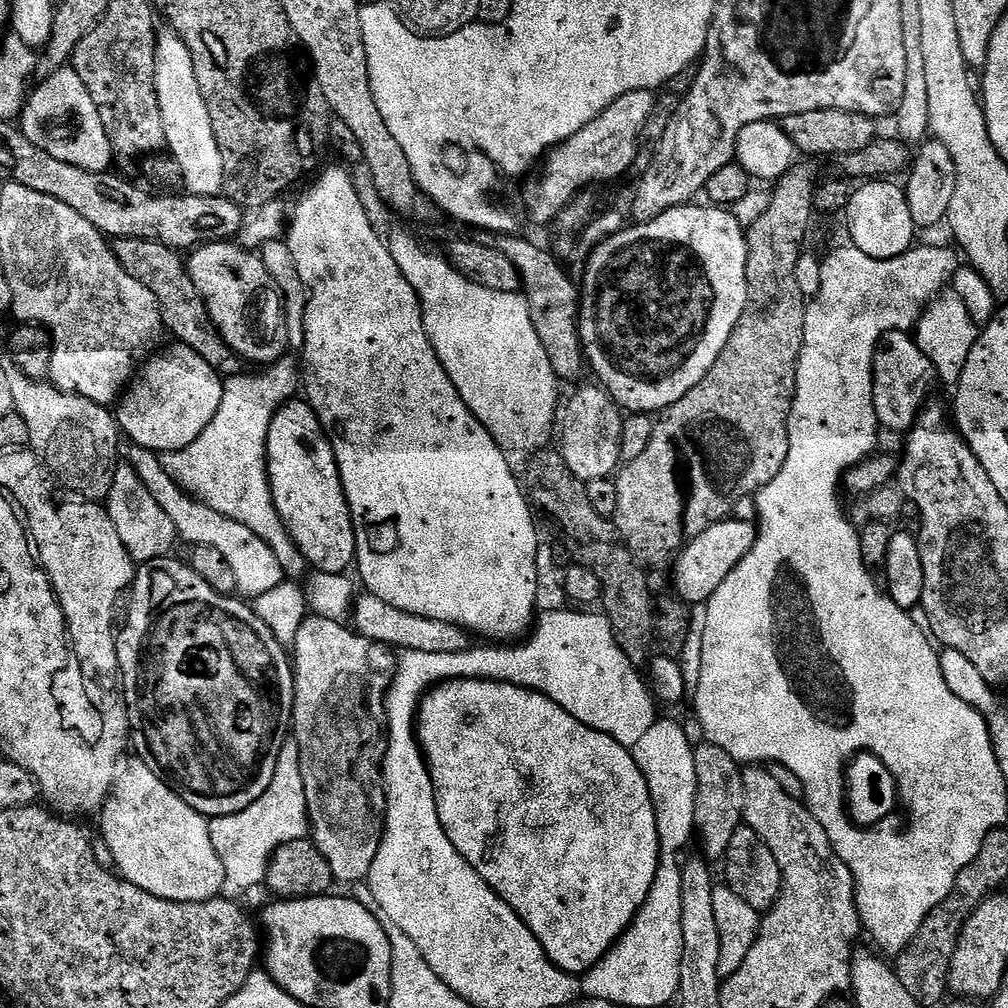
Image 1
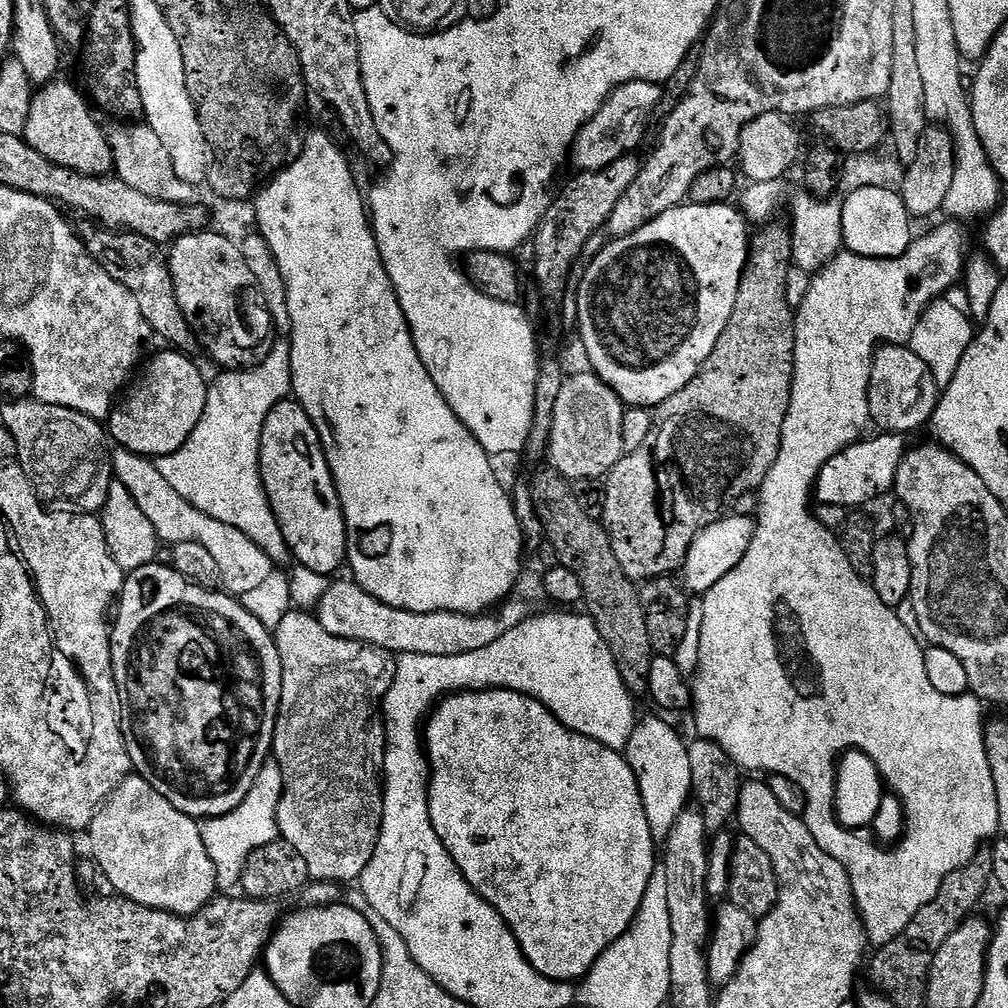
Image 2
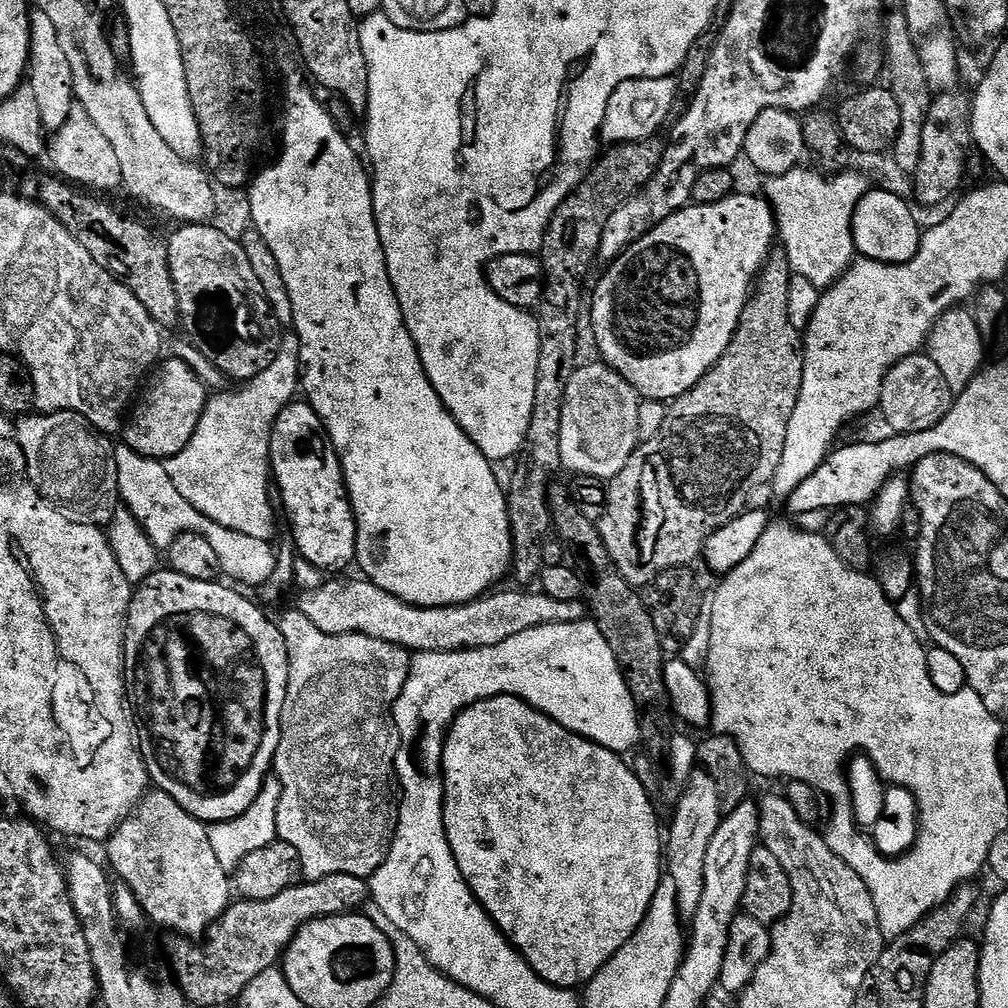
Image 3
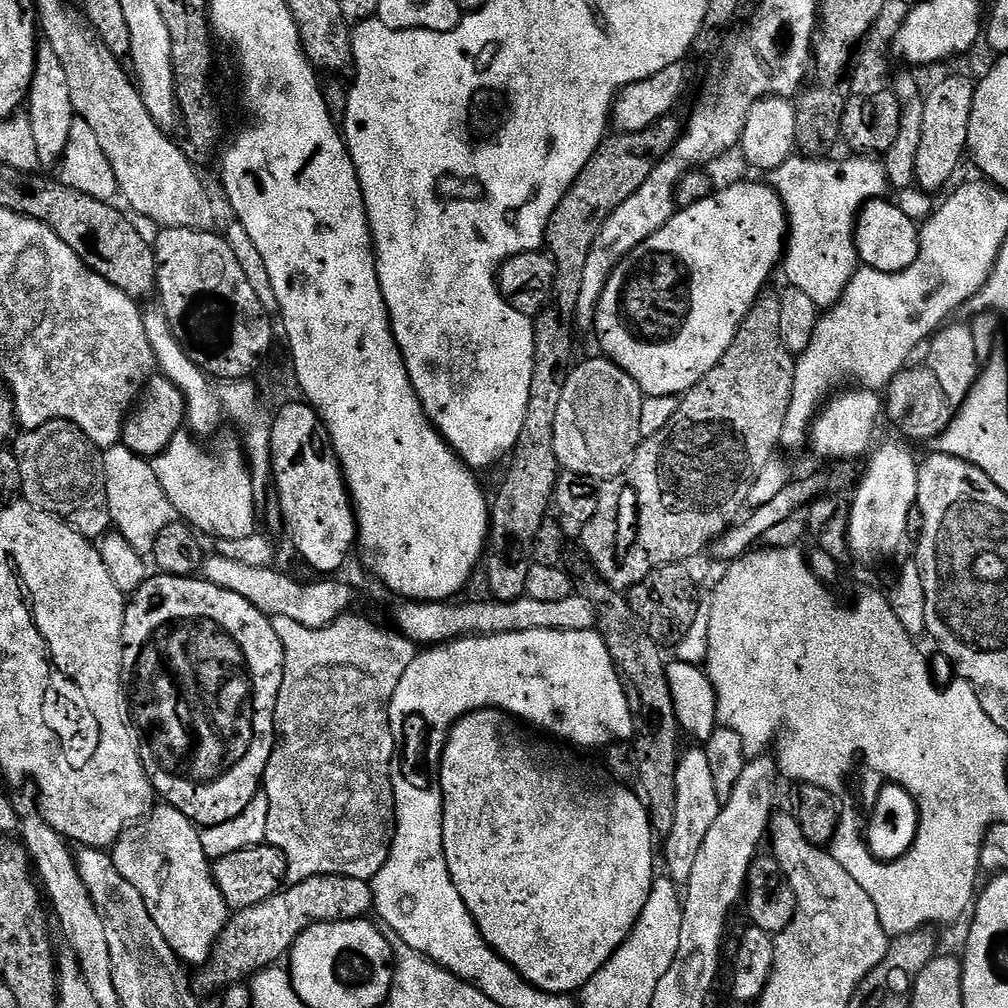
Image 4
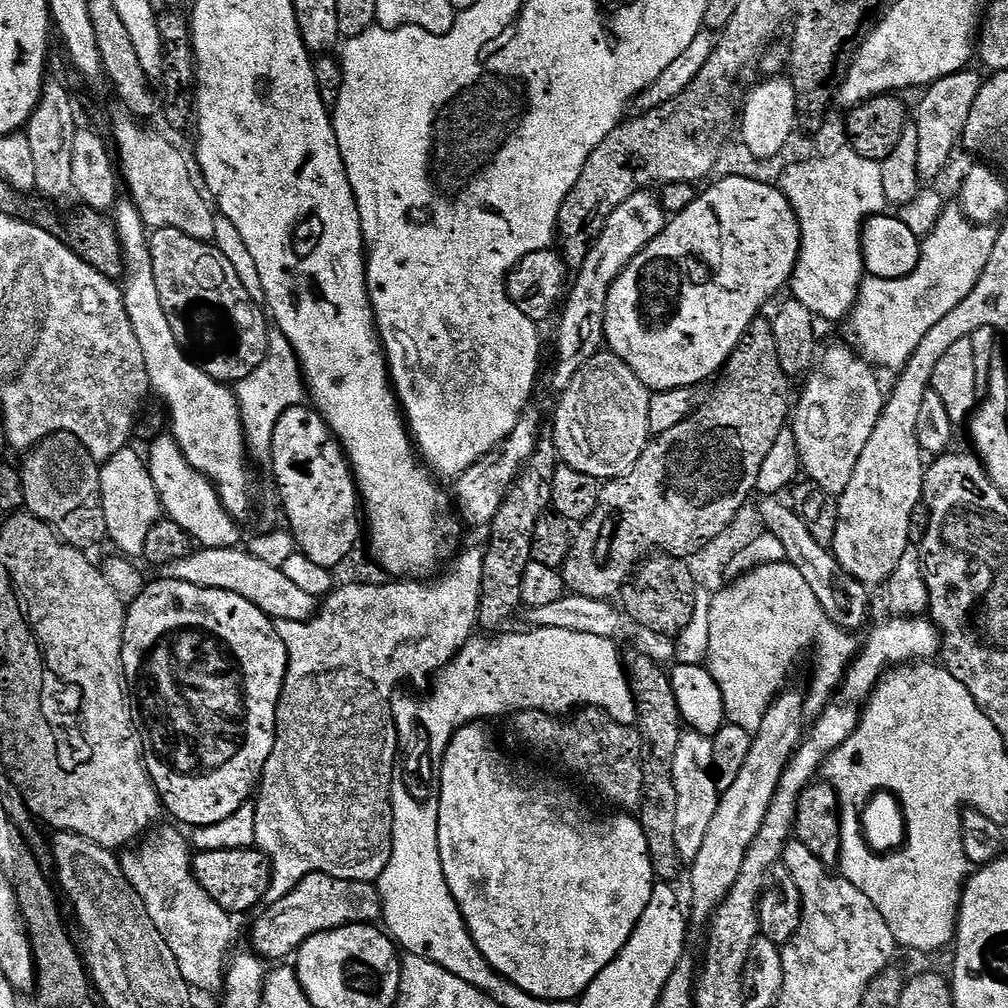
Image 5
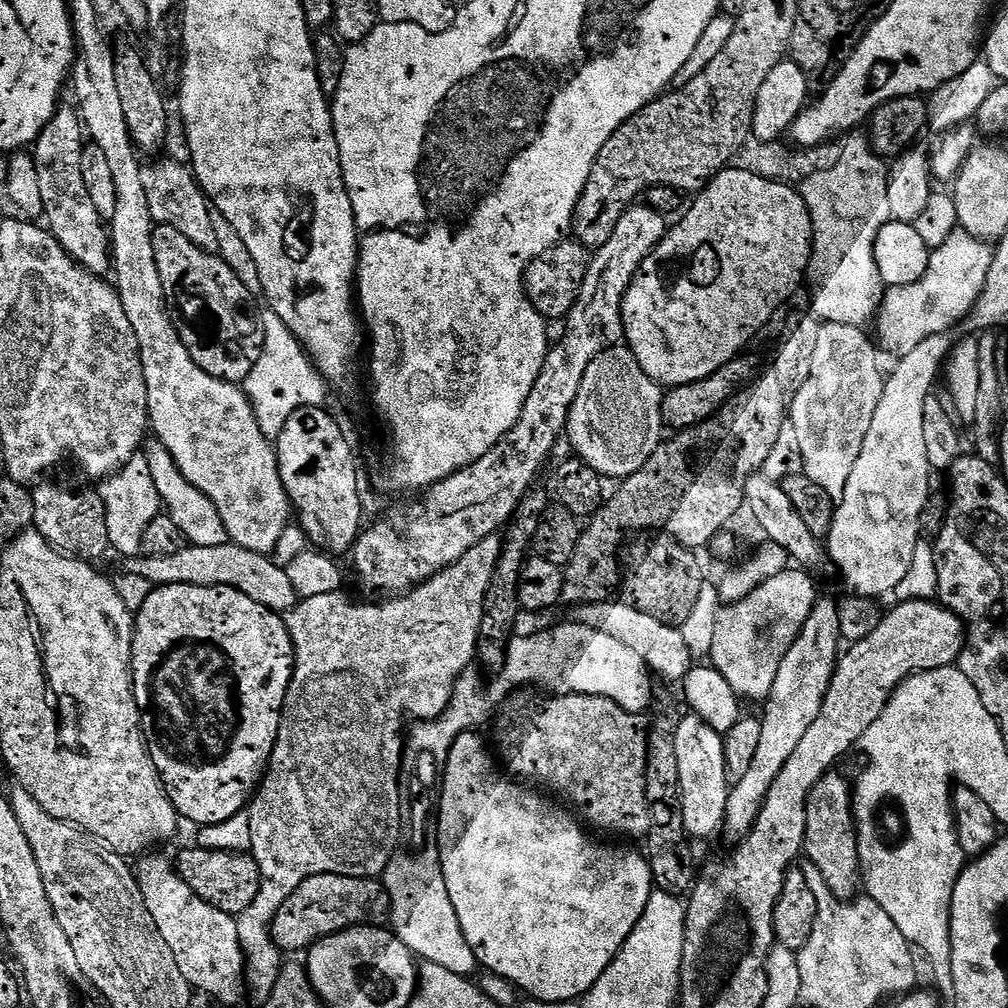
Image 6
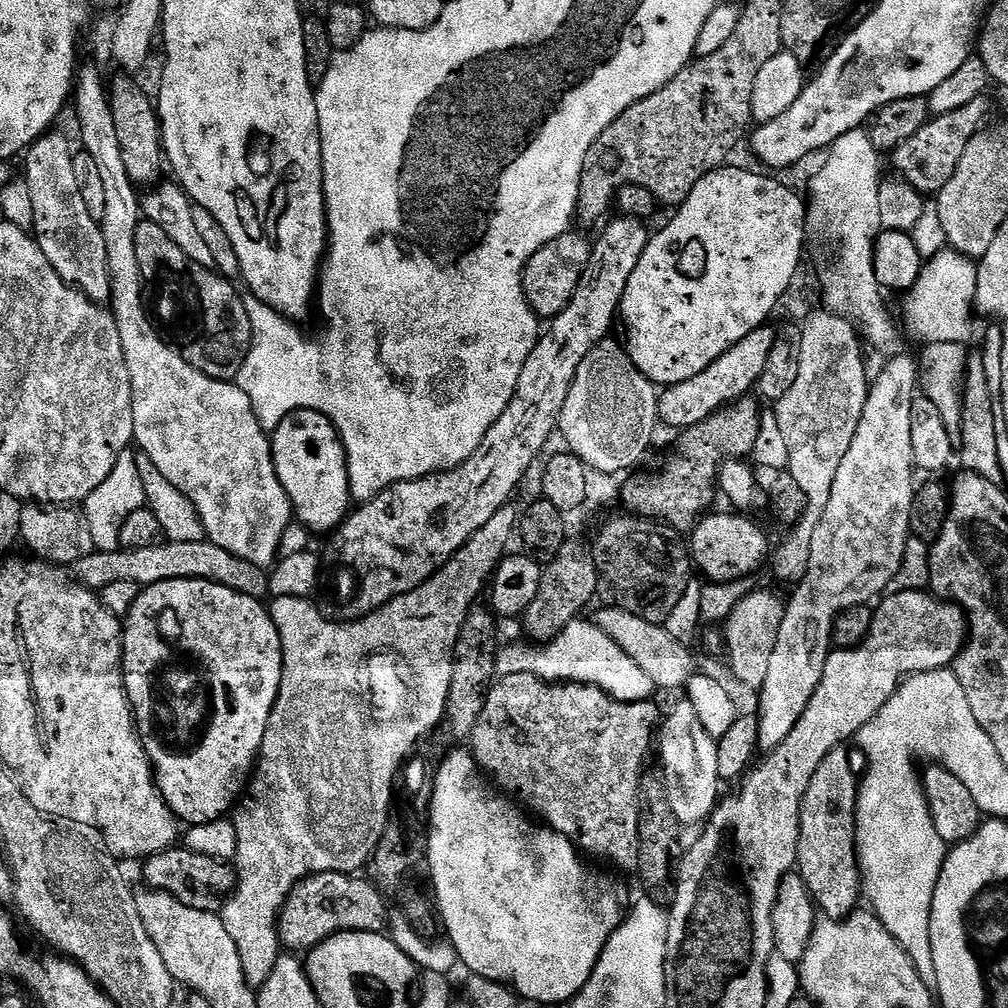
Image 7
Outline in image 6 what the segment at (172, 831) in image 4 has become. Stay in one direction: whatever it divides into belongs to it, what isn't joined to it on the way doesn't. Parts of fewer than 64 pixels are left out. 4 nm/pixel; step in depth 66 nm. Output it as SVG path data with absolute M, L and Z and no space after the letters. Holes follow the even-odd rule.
M148 854L139 861L140 864L140 888L138 884L138 895L142 901L142 907L150 921L151 927L160 938L161 945L176 959L176 965L180 971L180 977L189 989L205 992L208 996L213 996L216 1000L221 1000L224 1004L232 1004L242 992L242 969L237 965L237 953L234 951L233 941L236 935L228 931L227 921L229 913L219 912L217 908L209 908L207 904L201 902L193 895L181 880L177 871L164 860Z

